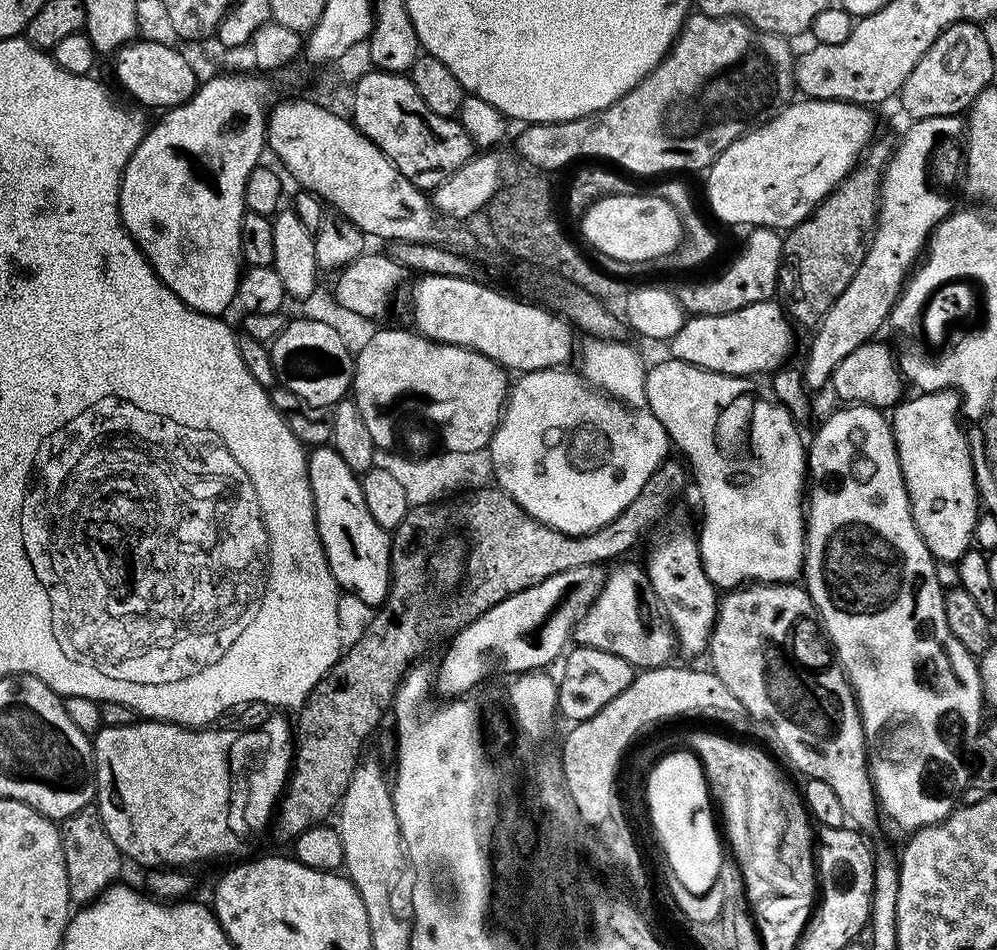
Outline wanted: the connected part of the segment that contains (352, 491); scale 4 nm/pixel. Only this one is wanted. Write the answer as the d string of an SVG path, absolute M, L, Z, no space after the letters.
M316 446L307 453L308 481L316 507L316 529L330 570L341 589L353 592L364 604L379 606L391 586L391 540L389 529L378 526L362 494L361 477L331 446Z

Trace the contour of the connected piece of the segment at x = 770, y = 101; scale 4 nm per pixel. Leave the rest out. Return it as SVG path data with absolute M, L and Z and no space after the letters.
M696 10L683 21L680 33L672 44L672 50L664 57L664 61L654 69L646 78L642 78L640 84L636 84L622 98L618 98L610 106L606 106L600 112L591 112L589 116L579 116L577 120L559 120L553 124L528 124L516 136L516 152L528 164L536 168L564 168L571 160L580 160L583 156L597 156L600 160L609 160L612 164L621 164L628 172L637 172L640 176L656 176L661 174L684 174L680 172L696 172L707 169L719 158L722 150L730 146L739 136L751 132L753 128L772 119L777 112L784 109L784 105L793 99L794 81L792 78L792 65L794 63L794 51L787 39L777 32L764 32L761 28L754 27L748 21L738 16L707 16L706 13Z

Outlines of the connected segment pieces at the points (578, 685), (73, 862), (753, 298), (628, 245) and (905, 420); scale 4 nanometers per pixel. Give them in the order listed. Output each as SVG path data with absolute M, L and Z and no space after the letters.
M576 646L563 657L563 664L564 669L558 675L556 706L559 715L565 716L568 722L594 718L602 706L607 706L613 698L622 694L622 690L626 690L626 686L630 686L634 675L633 666L626 662L626 658L618 658L618 654L606 654L606 650Z
M89 806L70 814L59 821L62 854L66 862L66 878L68 879L68 898L73 905L83 906L98 899L107 888L121 879L120 867L126 864L118 846L106 834L106 826L102 826L100 809Z
M753 227L752 232L744 240L740 253L728 264L725 272L712 276L709 280L696 280L693 284L675 285L674 291L678 302L685 313L694 316L706 314L730 314L734 310L742 310L742 306L750 306L754 302L762 302L773 295L776 288L776 275L782 268L784 241L779 231L770 228Z
M604 194L600 199L591 201L588 207L583 209L580 220L580 232L588 239L592 248L597 248L604 256L612 260L621 260L624 264L640 264L643 260L656 260L659 256L671 257L672 253L680 247L680 241L684 239L684 228L680 225L680 219L672 204L666 202L661 196L649 194L649 196L621 196L619 194Z
M953 388L920 392L916 396L899 402L890 416L911 516L933 559L957 563L970 550L980 515L972 452L960 421L962 397Z

